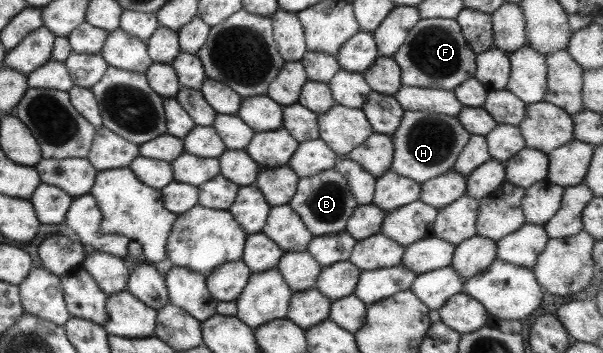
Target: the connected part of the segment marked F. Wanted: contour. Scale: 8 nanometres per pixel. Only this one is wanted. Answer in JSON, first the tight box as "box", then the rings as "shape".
{"box":[392,18,476,90],"shape":[[[448,18],[419,19],[407,31],[403,44],[392,59],[399,67],[401,86],[426,89],[453,90],[460,82],[474,76],[476,65],[476,54],[463,38],[460,26],[455,19]]]}

